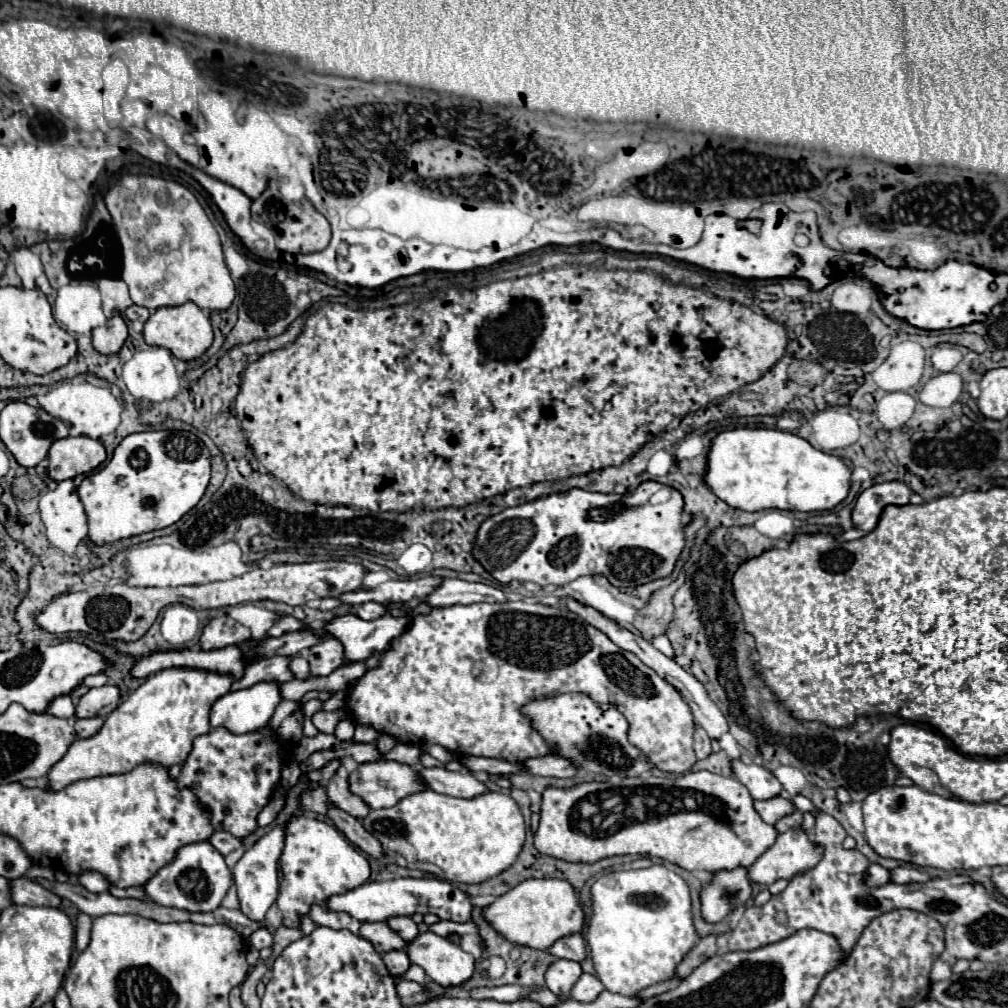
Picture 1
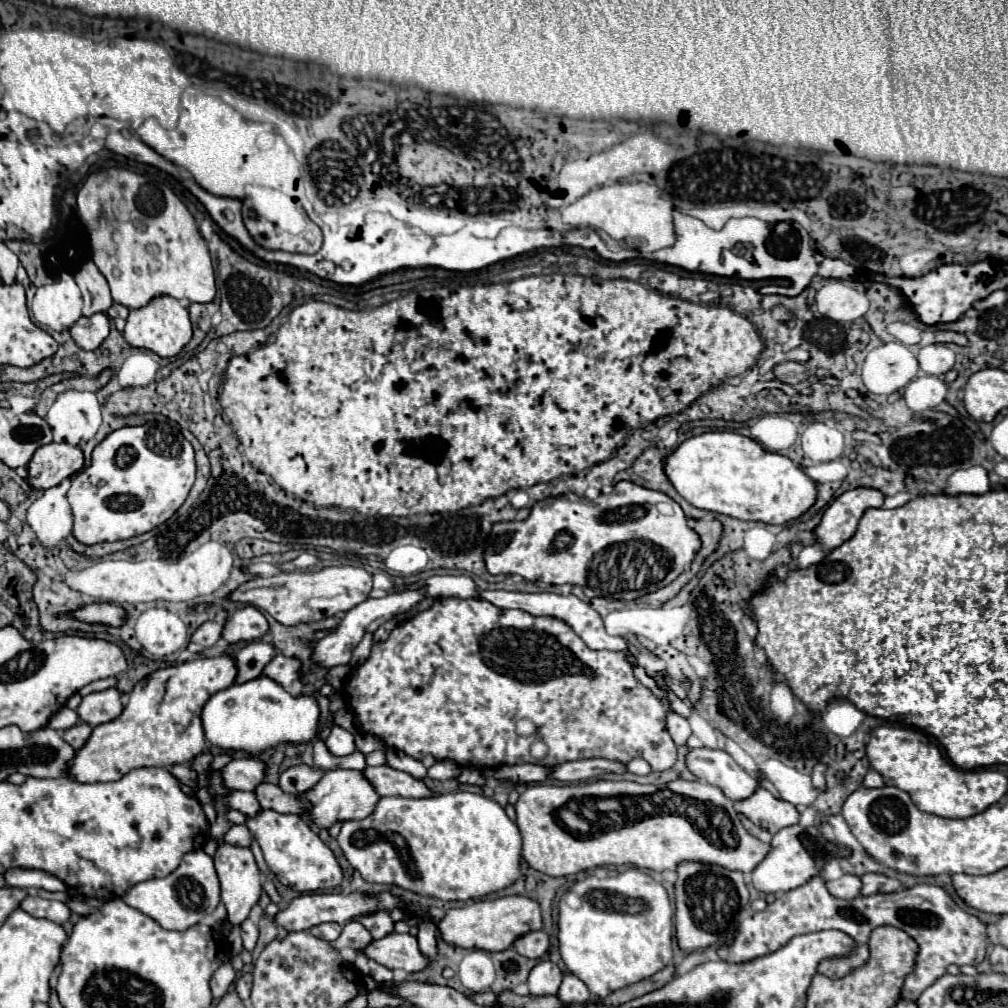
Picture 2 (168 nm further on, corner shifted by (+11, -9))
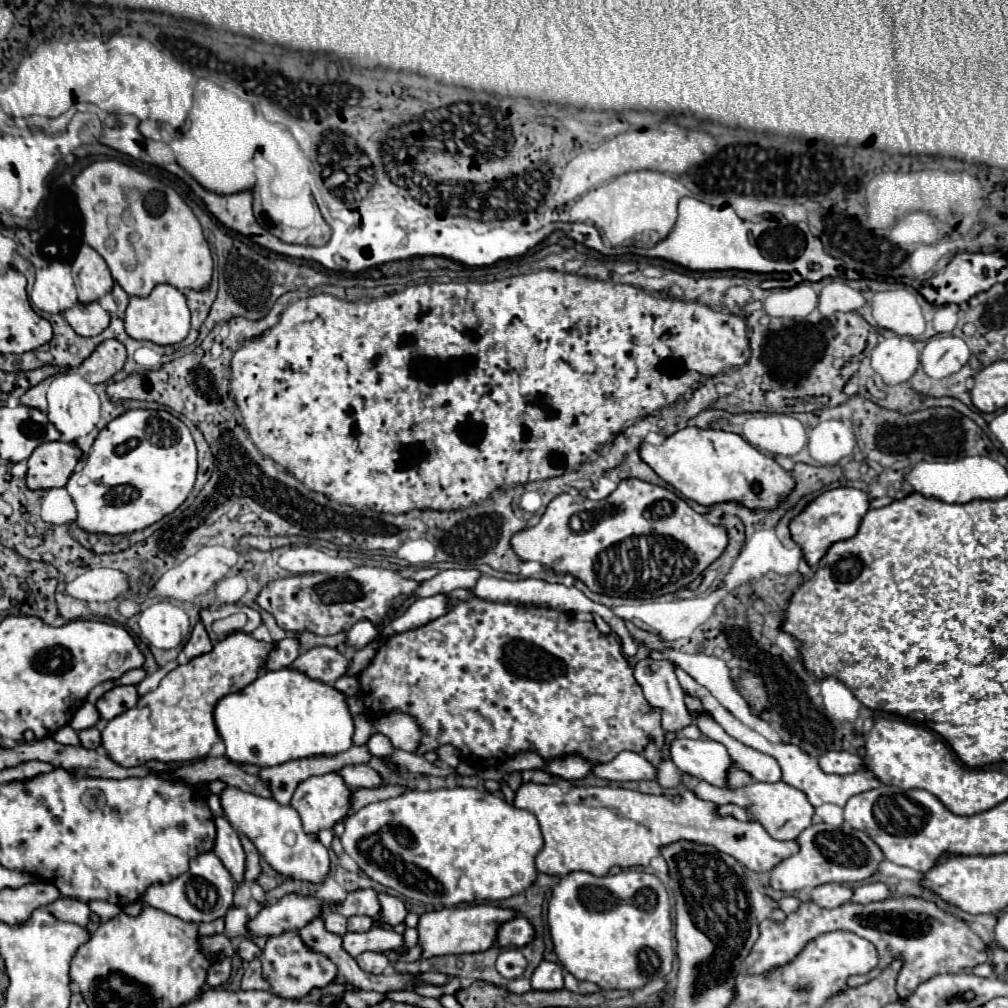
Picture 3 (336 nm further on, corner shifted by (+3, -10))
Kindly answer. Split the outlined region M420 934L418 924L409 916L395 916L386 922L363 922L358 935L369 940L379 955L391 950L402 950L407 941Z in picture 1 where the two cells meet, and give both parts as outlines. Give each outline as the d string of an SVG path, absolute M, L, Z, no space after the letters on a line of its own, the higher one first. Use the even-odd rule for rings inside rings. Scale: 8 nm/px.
M395 916L388 918L386 924L391 928L392 932L399 935L405 943L414 940L415 937L420 934L418 924L413 922L412 918L409 916Z
M363 922L358 935L369 940L379 955L391 950L402 950L406 944L399 935L392 932L386 922Z

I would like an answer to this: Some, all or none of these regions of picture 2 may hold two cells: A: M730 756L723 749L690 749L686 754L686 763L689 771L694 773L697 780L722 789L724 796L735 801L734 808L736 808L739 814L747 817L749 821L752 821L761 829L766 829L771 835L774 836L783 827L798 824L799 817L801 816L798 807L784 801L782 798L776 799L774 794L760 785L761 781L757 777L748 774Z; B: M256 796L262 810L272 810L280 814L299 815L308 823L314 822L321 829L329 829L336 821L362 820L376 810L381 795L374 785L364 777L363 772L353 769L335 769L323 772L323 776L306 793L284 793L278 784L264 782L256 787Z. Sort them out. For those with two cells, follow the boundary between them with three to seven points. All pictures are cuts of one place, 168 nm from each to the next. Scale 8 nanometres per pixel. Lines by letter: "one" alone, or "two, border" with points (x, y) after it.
A: two, border (760, 785), (750, 796), (735, 802)
B: two, border (304, 794), (311, 804), (311, 809), (302, 816)

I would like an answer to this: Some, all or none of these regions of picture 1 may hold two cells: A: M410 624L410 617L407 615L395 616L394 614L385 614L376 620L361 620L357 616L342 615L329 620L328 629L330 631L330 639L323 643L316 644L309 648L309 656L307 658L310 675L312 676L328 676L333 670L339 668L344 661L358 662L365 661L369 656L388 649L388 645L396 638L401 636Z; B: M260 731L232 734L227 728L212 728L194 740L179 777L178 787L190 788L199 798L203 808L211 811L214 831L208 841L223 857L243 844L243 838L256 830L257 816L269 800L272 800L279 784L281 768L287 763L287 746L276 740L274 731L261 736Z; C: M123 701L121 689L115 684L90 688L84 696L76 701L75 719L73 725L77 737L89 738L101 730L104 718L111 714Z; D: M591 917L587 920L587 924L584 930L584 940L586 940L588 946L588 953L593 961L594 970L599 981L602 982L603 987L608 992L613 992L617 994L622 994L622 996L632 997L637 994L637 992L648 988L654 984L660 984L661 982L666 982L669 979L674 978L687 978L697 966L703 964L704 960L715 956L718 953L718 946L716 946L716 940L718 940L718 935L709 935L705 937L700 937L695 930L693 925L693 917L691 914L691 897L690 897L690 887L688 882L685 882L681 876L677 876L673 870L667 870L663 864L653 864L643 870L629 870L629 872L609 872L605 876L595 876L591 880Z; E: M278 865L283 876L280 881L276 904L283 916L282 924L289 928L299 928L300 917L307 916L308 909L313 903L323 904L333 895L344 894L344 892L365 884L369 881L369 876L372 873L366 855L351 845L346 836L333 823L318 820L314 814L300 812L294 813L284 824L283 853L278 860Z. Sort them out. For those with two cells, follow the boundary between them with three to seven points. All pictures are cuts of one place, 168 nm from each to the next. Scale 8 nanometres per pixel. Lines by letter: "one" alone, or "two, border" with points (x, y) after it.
A: two, border (330, 637), (336, 637), (342, 644), (344, 660)
B: two, border (214, 831), (224, 829), (242, 838)
C: two, border (75, 718), (93, 716), (103, 718)
D: two, border (700, 937), (676, 965), (672, 978)
E: one

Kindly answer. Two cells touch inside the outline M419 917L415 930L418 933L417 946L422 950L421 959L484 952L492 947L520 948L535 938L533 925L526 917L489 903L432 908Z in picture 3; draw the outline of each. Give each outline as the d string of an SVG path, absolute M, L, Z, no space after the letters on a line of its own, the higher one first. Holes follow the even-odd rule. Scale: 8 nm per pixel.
M475 903L457 907L441 907L428 909L420 914L417 946L420 946L421 959L430 959L435 956L459 955L484 952L495 947L496 929L517 916L514 910L495 907L489 903Z
M517 915L496 929L495 947L501 949L520 948L529 944L534 938L535 931L531 922L526 917Z

